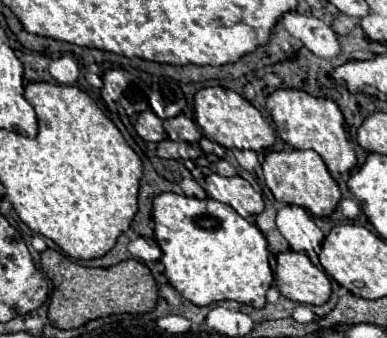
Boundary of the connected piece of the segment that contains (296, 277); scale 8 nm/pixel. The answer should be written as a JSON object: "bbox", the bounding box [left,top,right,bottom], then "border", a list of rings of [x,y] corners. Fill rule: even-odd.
{"bbox":[277,251,331,305],"border":[[[285,251],[277,255],[277,289],[283,297],[303,305],[325,305],[331,295],[331,281],[315,267],[305,253]]]}

